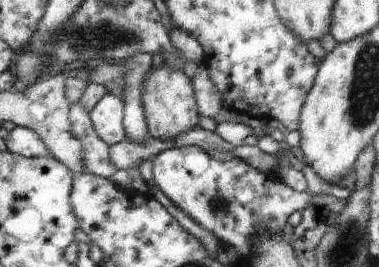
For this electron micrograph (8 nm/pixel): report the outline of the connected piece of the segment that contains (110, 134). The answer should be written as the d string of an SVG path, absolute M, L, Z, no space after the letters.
M108 93L91 112L98 134L111 147L124 142L129 137L125 123L126 105L119 96Z

